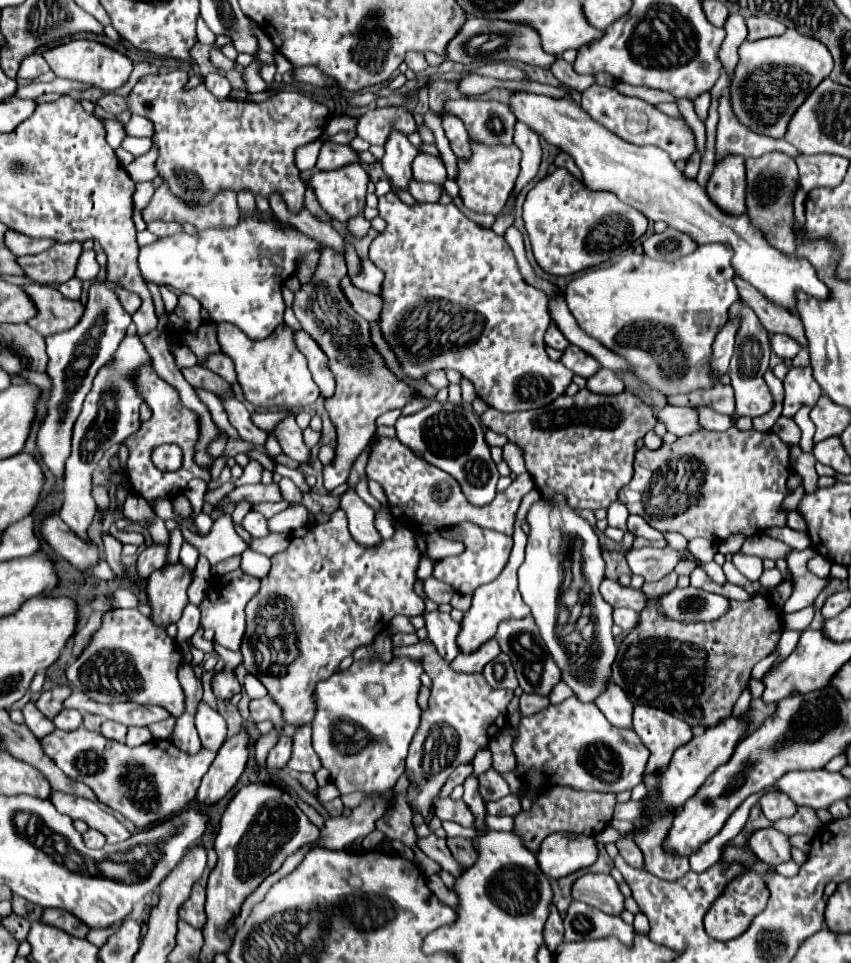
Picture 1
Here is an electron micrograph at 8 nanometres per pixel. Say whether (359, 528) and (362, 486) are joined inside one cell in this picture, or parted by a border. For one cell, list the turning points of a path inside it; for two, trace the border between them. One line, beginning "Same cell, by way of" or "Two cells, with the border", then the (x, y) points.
Two cells, with the border (354, 490), (377, 513)

